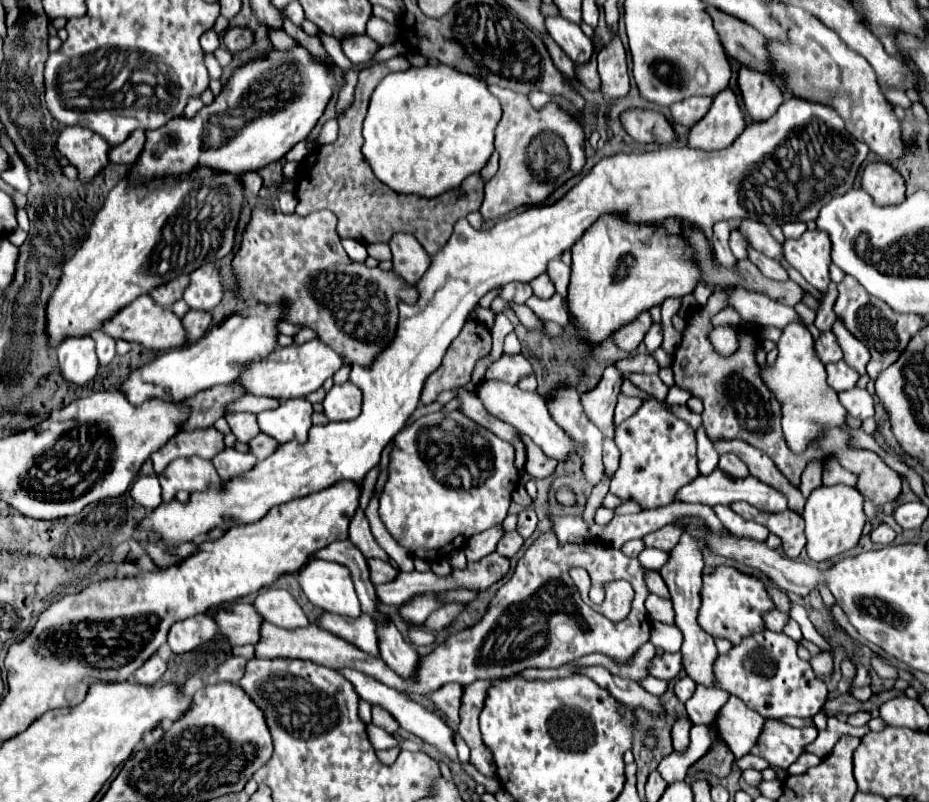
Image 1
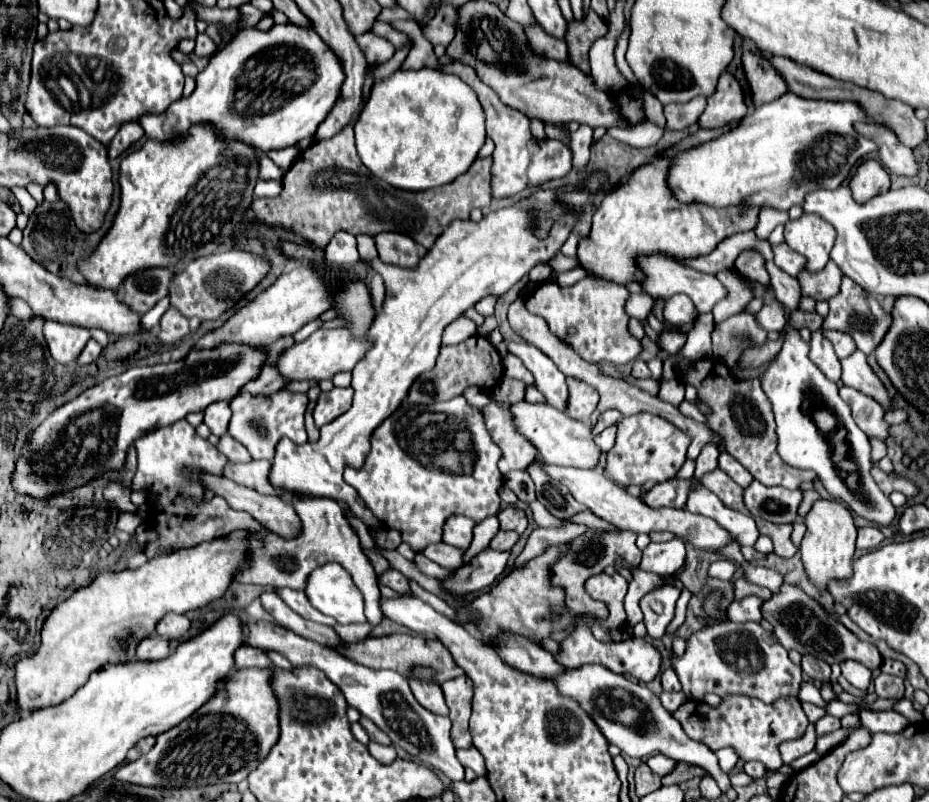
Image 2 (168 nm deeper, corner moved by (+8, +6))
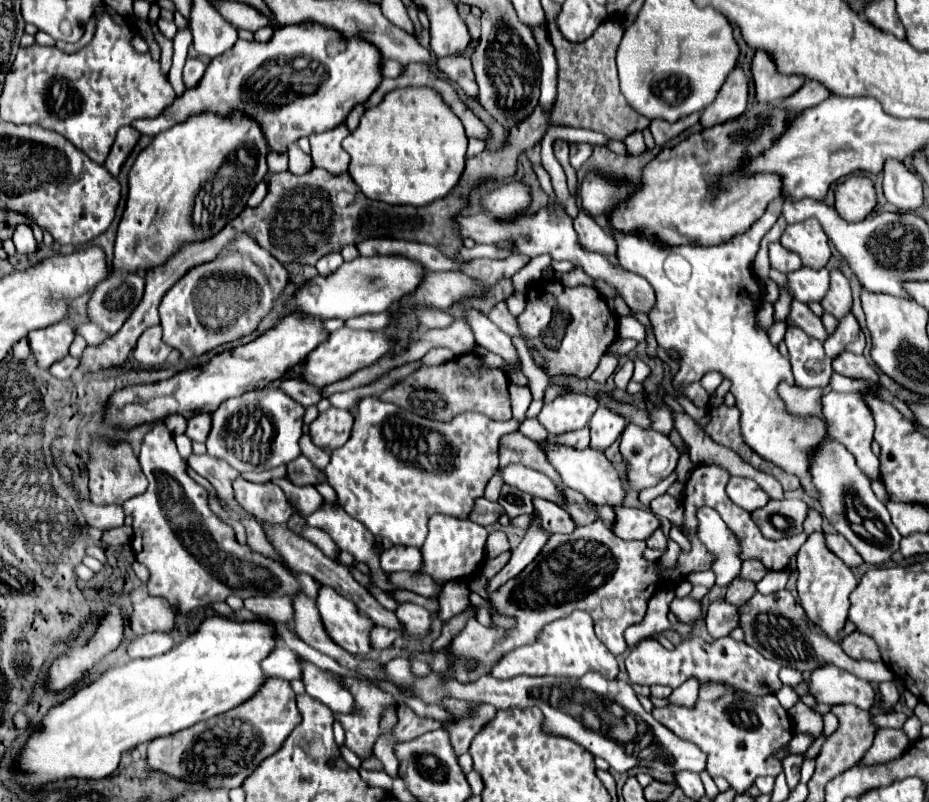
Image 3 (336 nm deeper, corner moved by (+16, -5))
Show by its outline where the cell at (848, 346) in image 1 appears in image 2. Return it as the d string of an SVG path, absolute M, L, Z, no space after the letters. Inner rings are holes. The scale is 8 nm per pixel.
M856 349L850 357L842 359L842 383L874 397L884 409L890 409L890 399L884 385L874 375L874 371L866 363L866 357L864 353L860 353L860 349Z

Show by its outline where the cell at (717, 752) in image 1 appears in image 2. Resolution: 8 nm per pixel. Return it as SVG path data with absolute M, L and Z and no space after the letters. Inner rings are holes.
M678 763L674 767L672 773L664 775L662 777L662 785L672 785L672 783L682 783L682 781L688 781L688 779L694 779L694 777L704 777L708 775L706 771L702 771L700 767L696 765L688 765L688 763Z

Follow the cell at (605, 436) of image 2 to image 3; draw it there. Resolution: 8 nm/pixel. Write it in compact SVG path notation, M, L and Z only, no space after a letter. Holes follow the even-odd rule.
M600 406L590 420L590 446L596 450L606 450L622 434L624 426L624 416L606 406Z

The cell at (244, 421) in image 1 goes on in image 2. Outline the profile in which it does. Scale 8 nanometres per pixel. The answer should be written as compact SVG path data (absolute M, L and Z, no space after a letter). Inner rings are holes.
M228 401L212 403L208 405L208 409L204 409L204 423L210 427L212 435L218 435L218 437L226 435L230 419L232 419L232 411Z

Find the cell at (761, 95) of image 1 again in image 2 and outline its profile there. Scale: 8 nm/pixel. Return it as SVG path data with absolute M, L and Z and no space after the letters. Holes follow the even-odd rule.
M746 49L742 55L742 67L744 67L744 75L748 79L752 101L756 107L774 101L788 91L782 77L776 73L776 69L772 69L766 57Z

